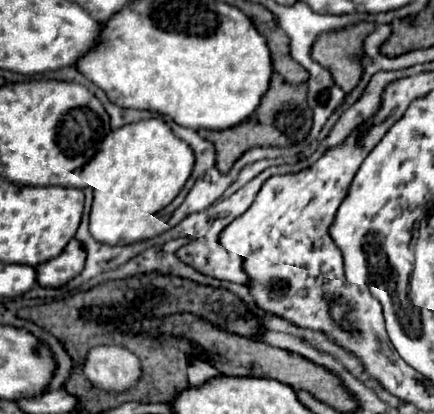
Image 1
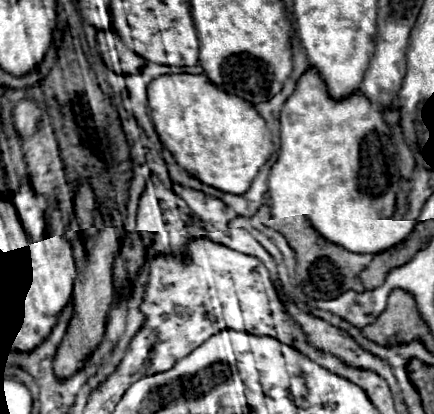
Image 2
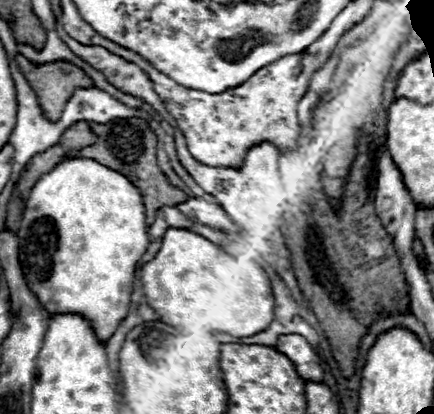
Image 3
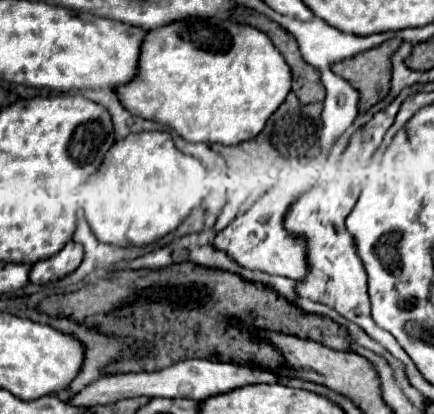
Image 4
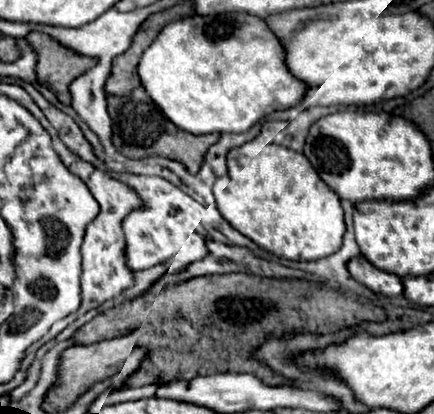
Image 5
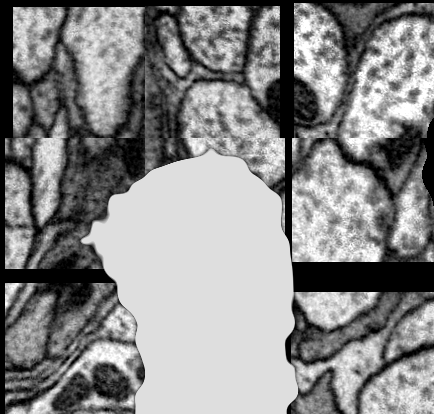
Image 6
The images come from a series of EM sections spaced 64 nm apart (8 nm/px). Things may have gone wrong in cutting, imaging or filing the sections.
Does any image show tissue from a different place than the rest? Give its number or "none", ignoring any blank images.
none

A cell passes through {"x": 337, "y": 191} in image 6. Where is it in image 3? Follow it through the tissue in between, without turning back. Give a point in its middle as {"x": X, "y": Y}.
{"x": 84, "y": 229}

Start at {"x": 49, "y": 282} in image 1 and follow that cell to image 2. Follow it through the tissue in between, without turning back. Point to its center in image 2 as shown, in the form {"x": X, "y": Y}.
{"x": 113, "y": 53}

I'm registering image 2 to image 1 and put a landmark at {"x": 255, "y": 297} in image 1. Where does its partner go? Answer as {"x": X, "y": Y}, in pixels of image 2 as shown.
{"x": 154, "y": 245}

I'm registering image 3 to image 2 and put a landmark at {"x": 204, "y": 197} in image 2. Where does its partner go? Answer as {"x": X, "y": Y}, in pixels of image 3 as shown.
{"x": 208, "y": 227}

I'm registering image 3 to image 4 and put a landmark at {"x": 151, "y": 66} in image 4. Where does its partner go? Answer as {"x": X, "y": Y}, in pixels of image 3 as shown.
{"x": 81, "y": 293}

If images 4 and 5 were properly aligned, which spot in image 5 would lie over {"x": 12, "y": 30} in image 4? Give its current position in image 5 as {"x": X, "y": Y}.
{"x": 407, "y": 41}

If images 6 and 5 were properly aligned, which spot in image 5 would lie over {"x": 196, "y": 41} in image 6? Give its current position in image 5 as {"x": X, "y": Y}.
{"x": 377, "y": 254}

